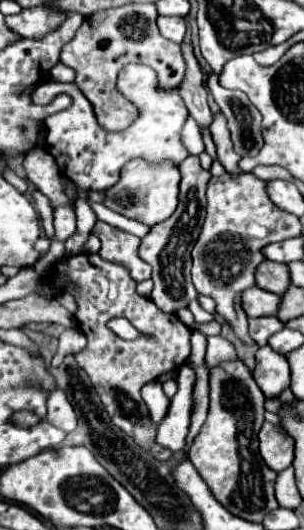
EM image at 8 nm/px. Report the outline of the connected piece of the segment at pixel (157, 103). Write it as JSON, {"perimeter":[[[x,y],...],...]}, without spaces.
{"perimeter":[[[125,65],[119,71],[117,77],[117,91],[133,105],[137,105],[137,119],[123,131],[107,131],[97,123],[93,105],[89,99],[81,93],[81,89],[75,83],[57,83],[53,79],[41,83],[33,93],[31,101],[51,101],[57,93],[67,93],[73,97],[73,105],[61,113],[49,115],[45,119],[47,135],[47,151],[55,157],[61,173],[75,185],[77,201],[77,233],[67,239],[67,255],[77,255],[81,251],[81,245],[87,241],[91,227],[97,221],[95,211],[89,205],[89,191],[107,191],[111,185],[115,185],[121,177],[121,169],[131,159],[145,159],[151,165],[171,161],[175,165],[181,165],[189,151],[181,141],[181,129],[185,125],[185,119],[189,117],[187,107],[183,105],[183,99],[177,91],[161,89],[157,75],[147,65]]]}

